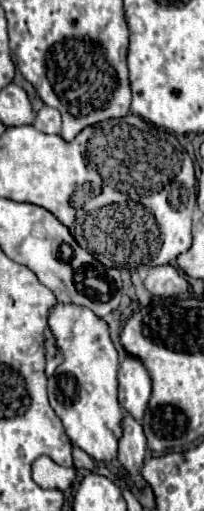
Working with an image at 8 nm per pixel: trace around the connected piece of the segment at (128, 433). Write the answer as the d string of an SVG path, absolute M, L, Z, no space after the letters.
M124 415L122 437L118 439L118 461L126 467L132 481L140 489L144 487L144 479L140 477L140 467L144 465L144 457L146 457L146 437L142 433L142 425L130 415Z

